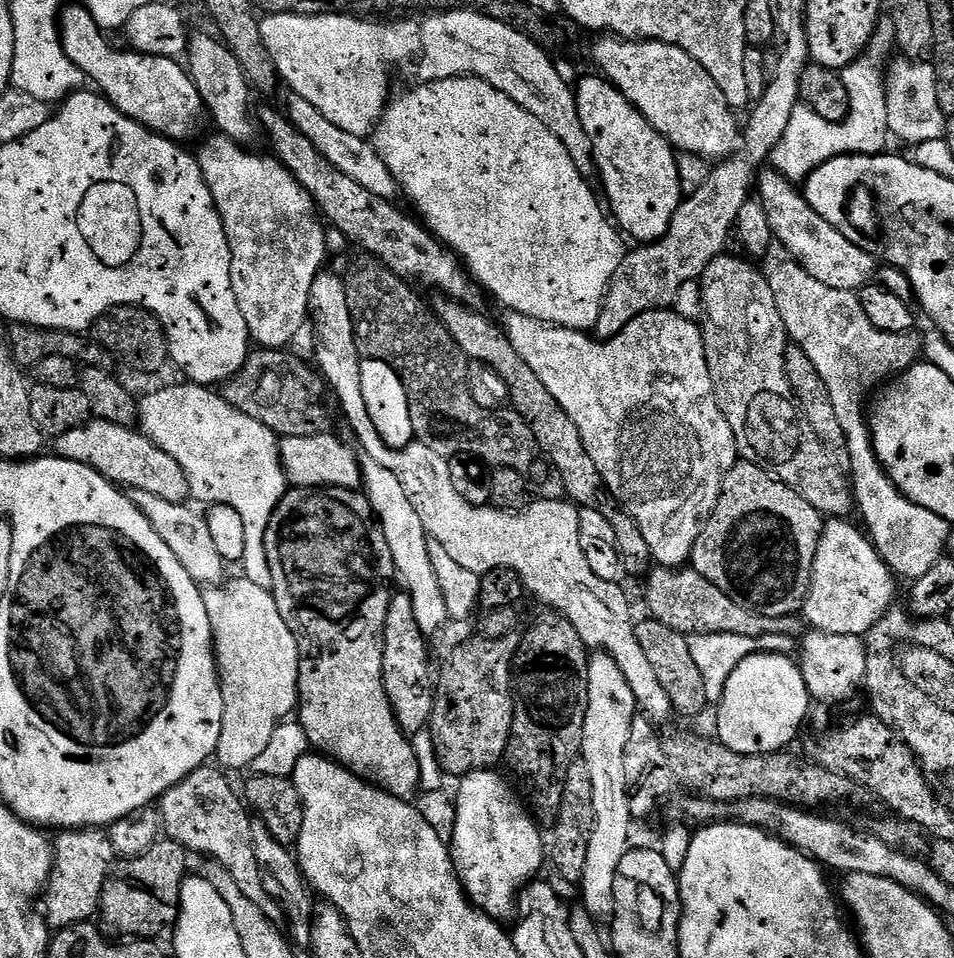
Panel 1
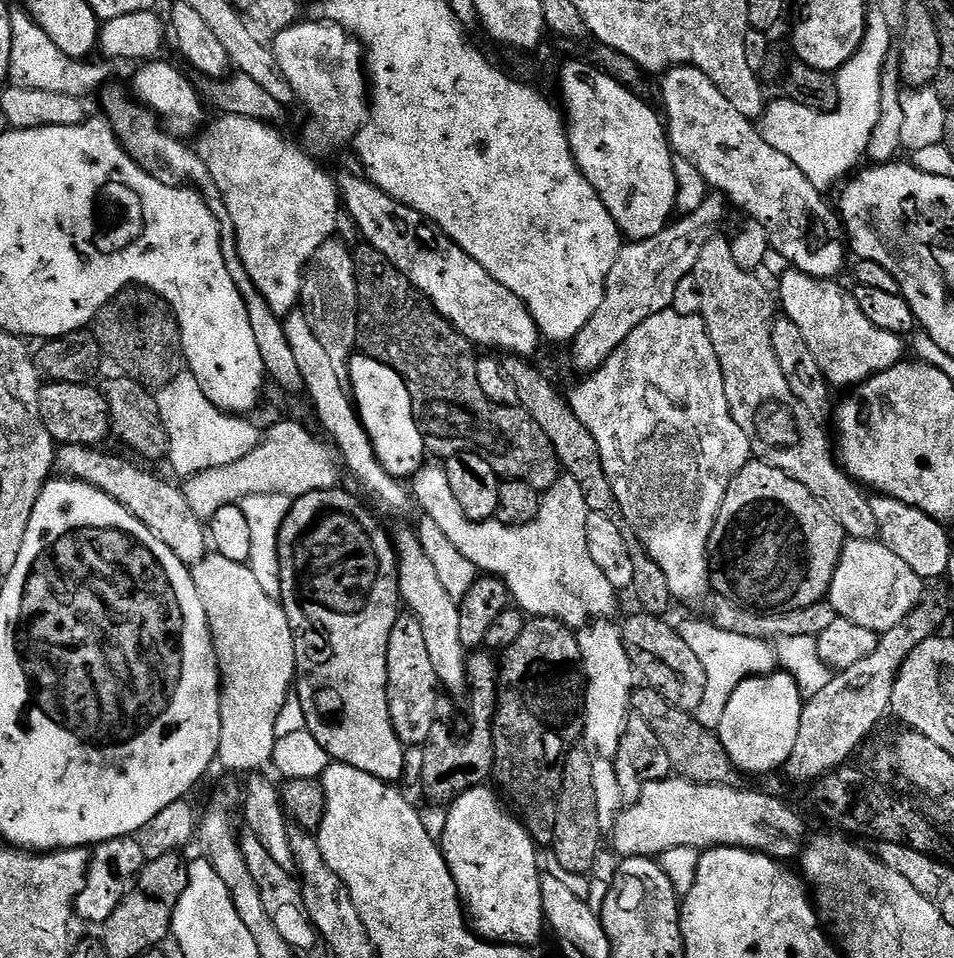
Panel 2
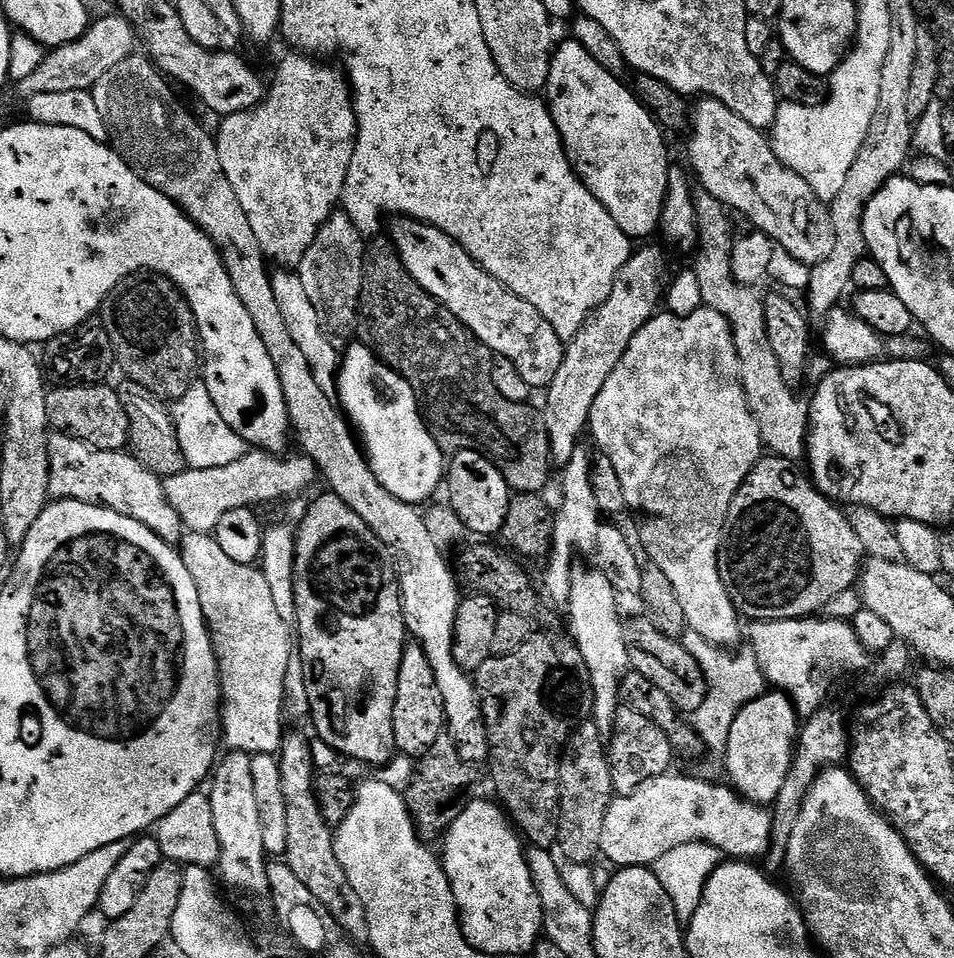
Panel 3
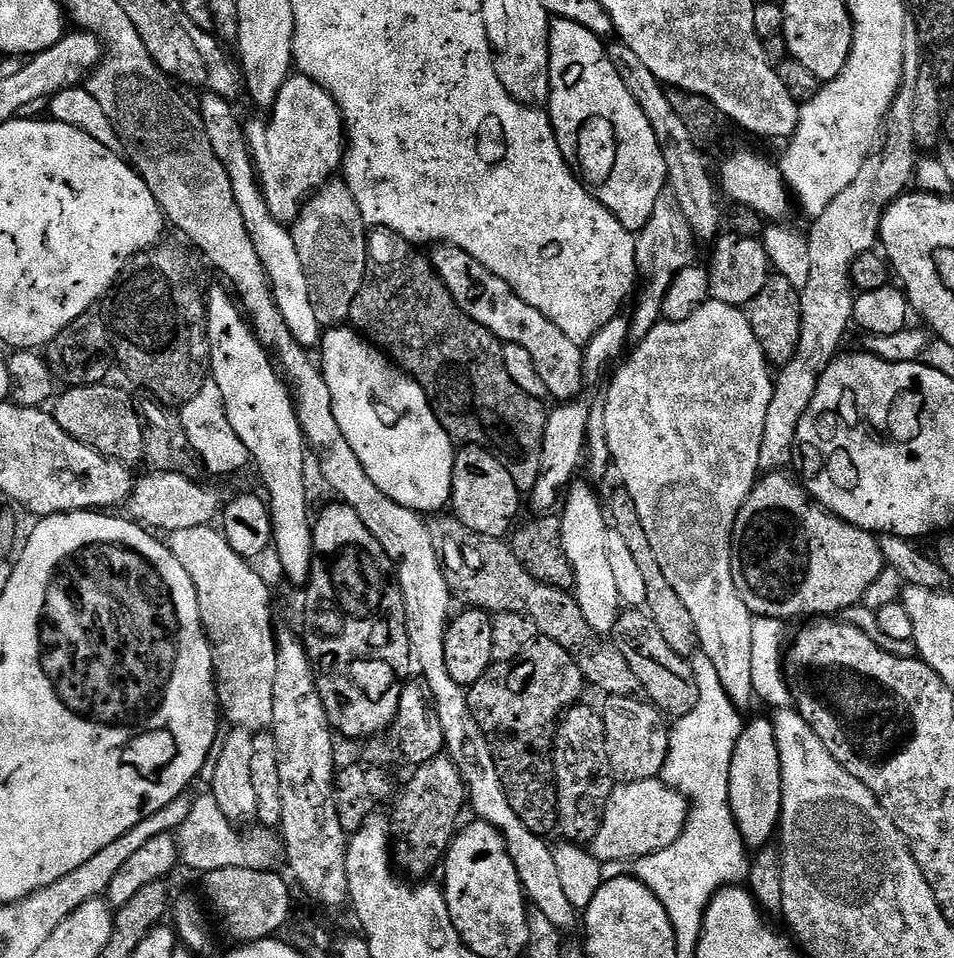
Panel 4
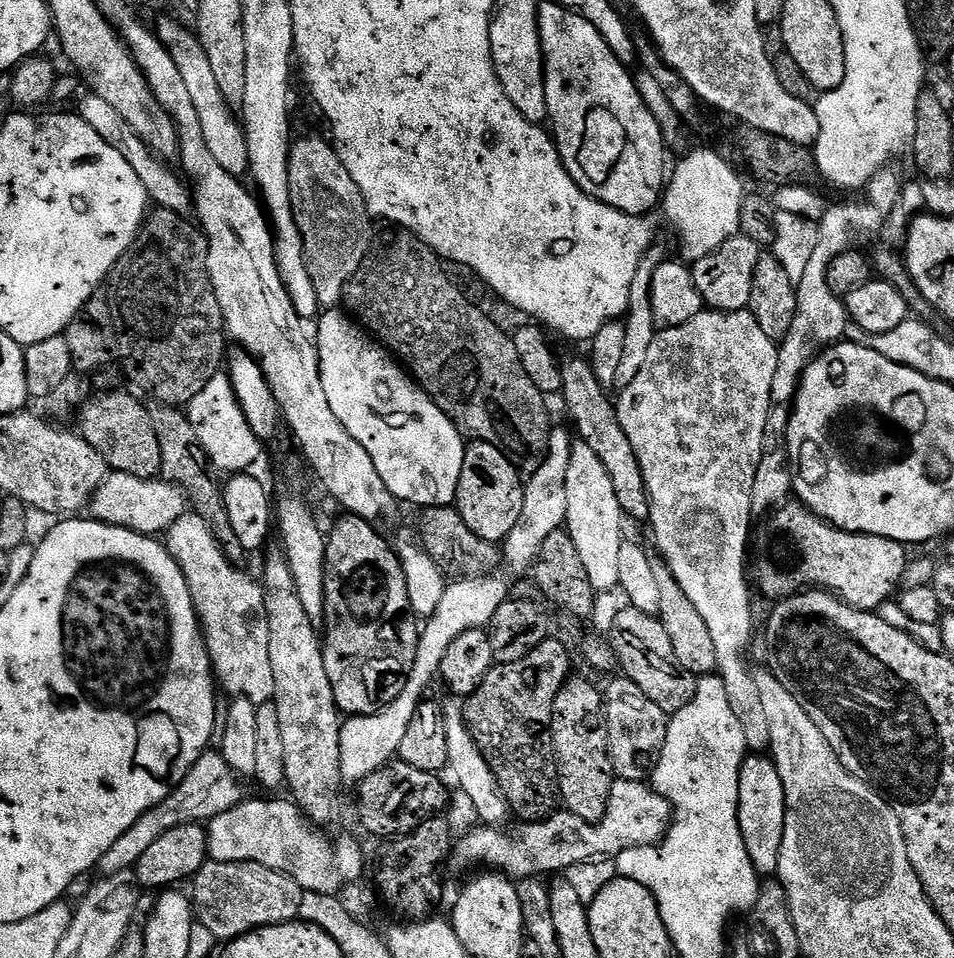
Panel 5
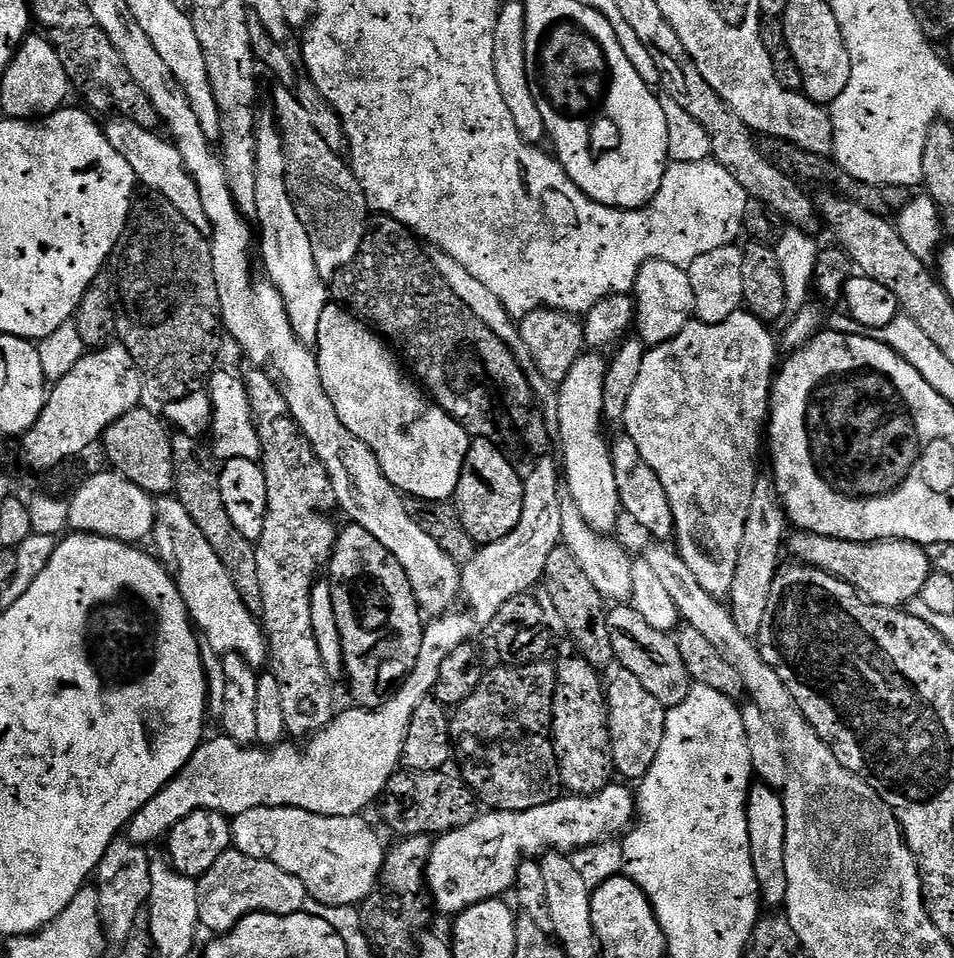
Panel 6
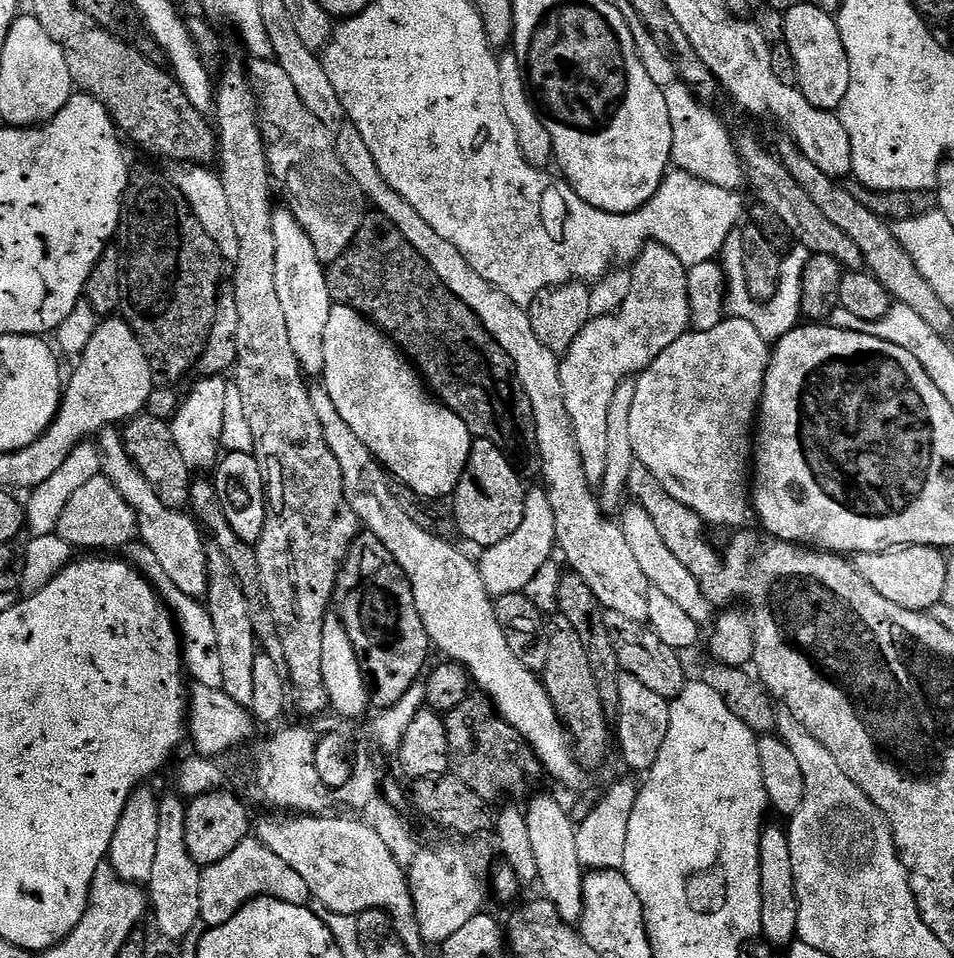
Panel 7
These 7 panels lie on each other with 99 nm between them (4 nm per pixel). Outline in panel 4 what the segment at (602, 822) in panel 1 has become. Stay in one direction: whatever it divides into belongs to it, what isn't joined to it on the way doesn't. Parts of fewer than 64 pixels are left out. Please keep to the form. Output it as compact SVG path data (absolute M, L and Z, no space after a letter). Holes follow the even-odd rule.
M576 482L567 489L568 501L560 516L562 526L562 546L570 566L574 569L574 595L583 617L595 632L608 634L620 616L622 605L618 586L614 583L614 573L606 558L606 538L610 531L610 521L606 515L605 505L586 485Z

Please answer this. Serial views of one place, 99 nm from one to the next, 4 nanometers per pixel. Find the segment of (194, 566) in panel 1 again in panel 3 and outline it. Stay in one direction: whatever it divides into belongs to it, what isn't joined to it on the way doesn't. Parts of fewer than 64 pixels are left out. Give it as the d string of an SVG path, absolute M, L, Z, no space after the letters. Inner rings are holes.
M52 434L48 438L49 450L49 492L53 501L77 500L87 504L98 504L102 508L109 508L126 518L134 518L134 522L142 522L158 538L162 538L167 544L176 546L183 541L186 529L182 518L178 518L178 510L170 506L166 498L164 480L157 473L146 470L142 462L133 456L131 451L111 452L110 450L98 450L78 438L70 438L63 434Z

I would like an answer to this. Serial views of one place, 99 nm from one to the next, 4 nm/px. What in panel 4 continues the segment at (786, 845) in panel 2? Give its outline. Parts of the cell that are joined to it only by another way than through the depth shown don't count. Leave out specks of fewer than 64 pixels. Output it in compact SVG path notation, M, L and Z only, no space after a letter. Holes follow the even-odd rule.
M663 779L643 780L633 784L617 783L604 811L604 821L592 839L590 852L601 862L631 862L649 856L666 846L674 846L688 821L690 805L677 788L670 788Z

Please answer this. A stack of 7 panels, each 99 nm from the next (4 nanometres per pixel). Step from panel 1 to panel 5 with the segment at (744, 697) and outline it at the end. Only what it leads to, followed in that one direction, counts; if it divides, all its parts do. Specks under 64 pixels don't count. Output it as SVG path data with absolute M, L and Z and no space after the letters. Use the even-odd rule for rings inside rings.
M749 754L742 762L738 782L738 826L742 830L742 842L746 842L746 854L750 854L750 862L757 876L775 877L778 858L782 854L782 834L786 830L786 790L782 790L782 778L778 778L776 764L767 755Z

